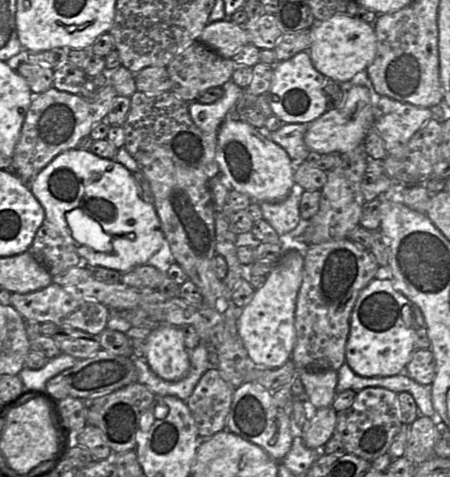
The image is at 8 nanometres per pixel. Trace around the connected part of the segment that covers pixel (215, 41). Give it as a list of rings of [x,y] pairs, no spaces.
[[[229,19],[209,22],[203,29],[199,41],[228,59],[232,59],[244,46],[250,44],[244,26]]]

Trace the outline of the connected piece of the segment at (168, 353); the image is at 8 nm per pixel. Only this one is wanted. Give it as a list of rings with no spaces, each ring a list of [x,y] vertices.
[[[158,323],[146,339],[145,359],[152,372],[165,381],[176,382],[186,377],[190,358],[179,327]]]

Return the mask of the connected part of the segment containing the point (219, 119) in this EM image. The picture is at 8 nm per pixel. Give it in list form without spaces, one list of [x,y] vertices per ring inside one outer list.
[[[232,79],[228,80],[222,88],[224,94],[216,102],[202,104],[195,100],[188,105],[191,119],[205,133],[218,132],[220,125],[228,117],[245,90],[235,84]]]

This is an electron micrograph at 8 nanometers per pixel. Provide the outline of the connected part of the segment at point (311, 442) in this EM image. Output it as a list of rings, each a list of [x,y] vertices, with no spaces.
[[[330,407],[320,408],[315,416],[305,423],[302,430],[302,439],[306,447],[322,450],[336,431],[337,413]]]

